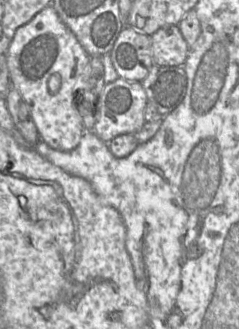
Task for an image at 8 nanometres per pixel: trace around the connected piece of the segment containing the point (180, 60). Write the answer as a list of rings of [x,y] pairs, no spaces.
[[[178,26],[160,28],[150,38],[154,65],[165,67],[184,65],[189,45]]]

